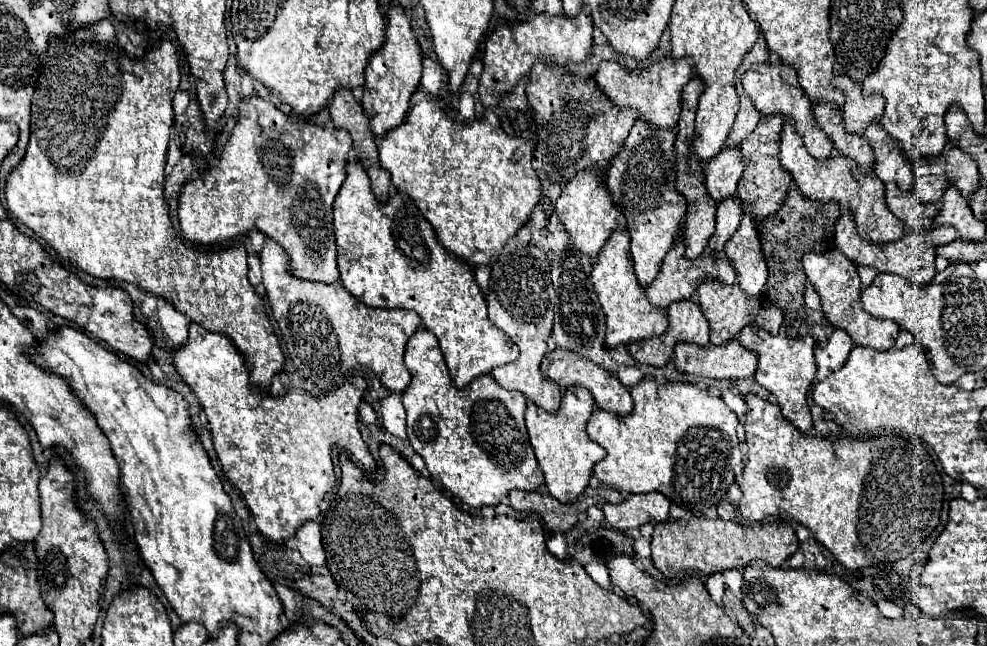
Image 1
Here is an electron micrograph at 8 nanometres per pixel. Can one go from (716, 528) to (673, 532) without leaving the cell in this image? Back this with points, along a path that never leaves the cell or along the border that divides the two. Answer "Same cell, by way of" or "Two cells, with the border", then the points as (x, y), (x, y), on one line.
Same cell, by way of (694, 536)

